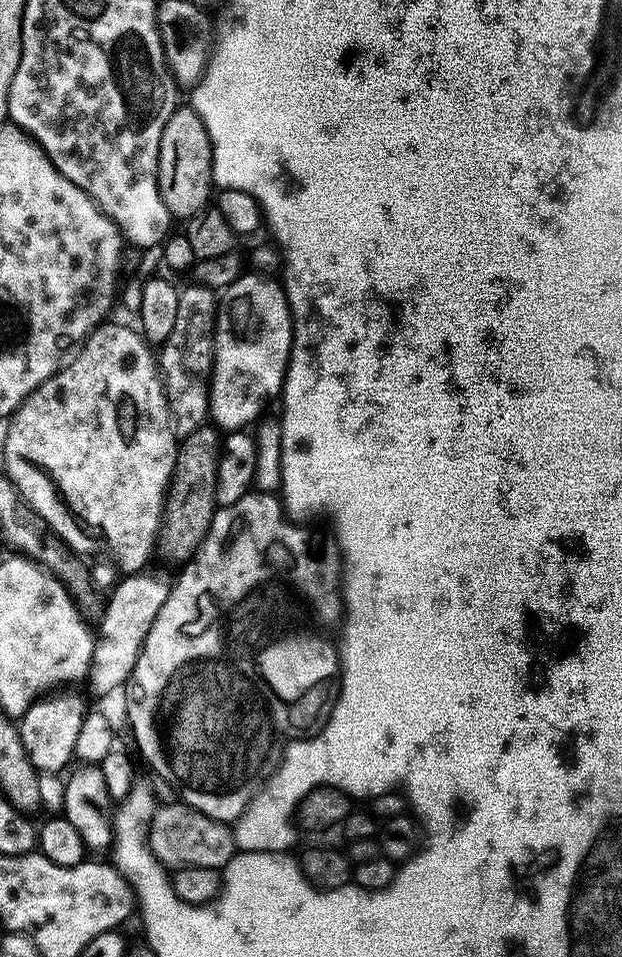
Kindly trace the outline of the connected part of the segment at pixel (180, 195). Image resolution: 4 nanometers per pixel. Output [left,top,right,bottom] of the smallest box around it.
[156,106,213,218]

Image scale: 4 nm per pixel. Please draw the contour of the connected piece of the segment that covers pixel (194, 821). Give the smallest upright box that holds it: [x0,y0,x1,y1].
[146,804,238,870]

